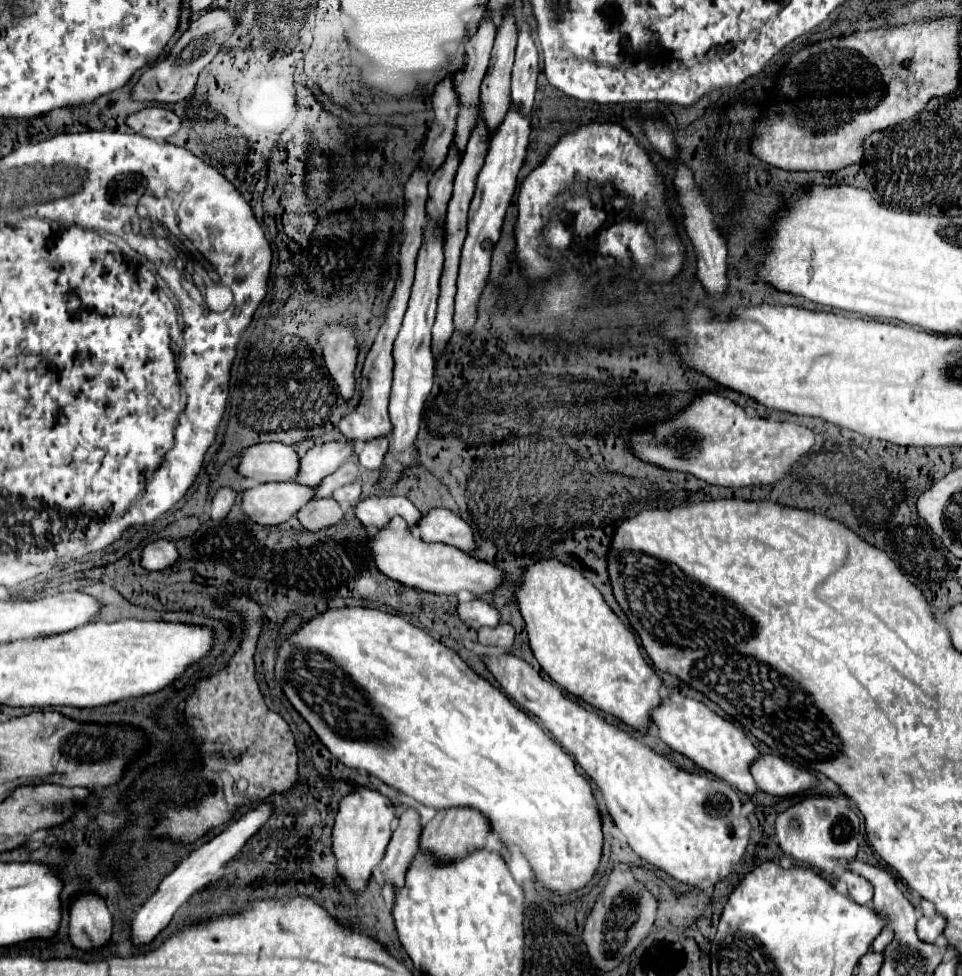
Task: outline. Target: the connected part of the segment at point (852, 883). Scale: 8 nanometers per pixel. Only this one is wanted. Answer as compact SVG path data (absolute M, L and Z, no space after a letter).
M843 871L843 873L839 873L839 879L845 881L849 897L853 901L857 901L857 903L869 903L873 899L873 887L871 887L871 883L867 879L863 879L861 875L851 873L851 871Z

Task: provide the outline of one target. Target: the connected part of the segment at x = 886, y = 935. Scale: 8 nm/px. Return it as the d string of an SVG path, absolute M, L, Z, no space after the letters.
M885 927L885 931L881 931L881 935L873 941L873 951L885 951L885 947L893 941L893 929Z

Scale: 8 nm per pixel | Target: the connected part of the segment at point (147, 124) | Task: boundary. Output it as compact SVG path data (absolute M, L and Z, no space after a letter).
M145 107L143 111L129 115L125 119L125 125L149 139L167 141L167 137L175 135L181 121L173 111L165 107Z

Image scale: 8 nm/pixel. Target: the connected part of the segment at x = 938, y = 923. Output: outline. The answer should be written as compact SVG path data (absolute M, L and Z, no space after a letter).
M935 915L935 917L919 917L917 921L917 935L925 943L935 943L935 939L943 933L945 929L945 917Z

